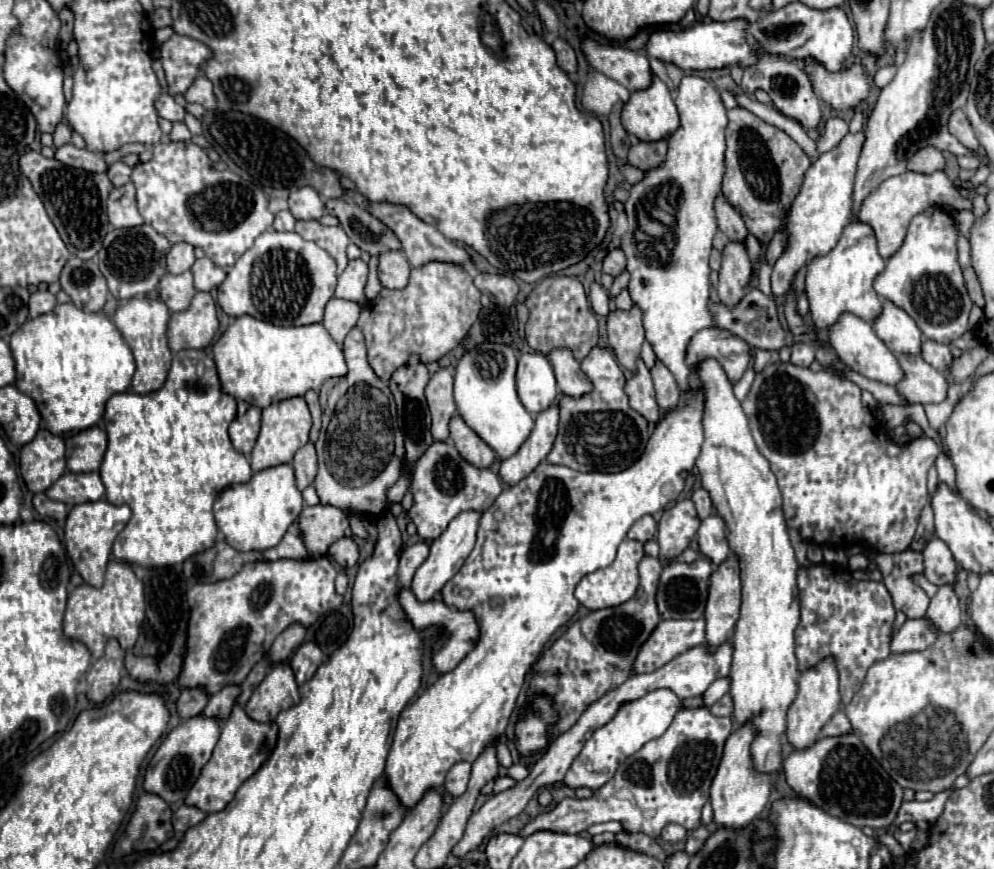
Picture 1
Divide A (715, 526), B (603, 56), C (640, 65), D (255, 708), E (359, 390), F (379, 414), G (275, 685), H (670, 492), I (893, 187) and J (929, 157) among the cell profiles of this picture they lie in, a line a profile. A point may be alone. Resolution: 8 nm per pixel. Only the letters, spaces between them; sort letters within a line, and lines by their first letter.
A
B C
D G
E F
H
I
J

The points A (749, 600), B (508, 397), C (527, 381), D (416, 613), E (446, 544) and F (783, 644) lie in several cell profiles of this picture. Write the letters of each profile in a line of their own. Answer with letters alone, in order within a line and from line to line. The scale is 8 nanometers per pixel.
A F
B
C
D
E

